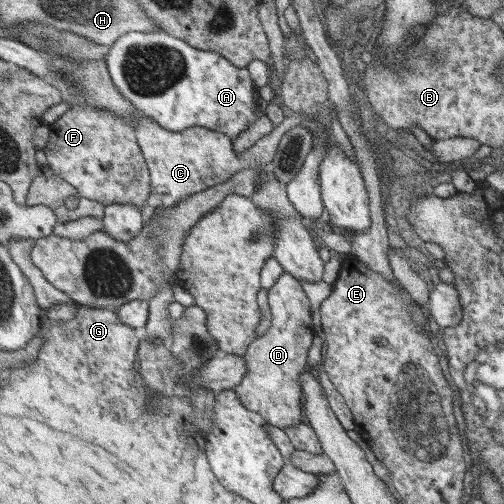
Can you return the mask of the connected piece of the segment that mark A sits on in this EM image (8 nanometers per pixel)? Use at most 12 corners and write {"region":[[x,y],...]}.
{"region":[[167,31],[126,32],[104,61],[165,130],[235,140],[257,120],[246,68]]}

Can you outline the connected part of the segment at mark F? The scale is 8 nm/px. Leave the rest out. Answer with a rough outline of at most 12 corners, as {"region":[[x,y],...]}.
{"region":[[85,105],[49,126],[48,169],[103,206],[151,192],[131,122]]}

